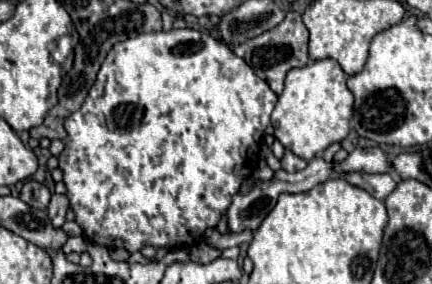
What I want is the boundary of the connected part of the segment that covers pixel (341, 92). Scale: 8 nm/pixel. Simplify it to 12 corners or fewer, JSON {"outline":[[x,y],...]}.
{"outline":[[335,59],[287,73],[275,139],[311,161],[347,137],[353,93]]}

